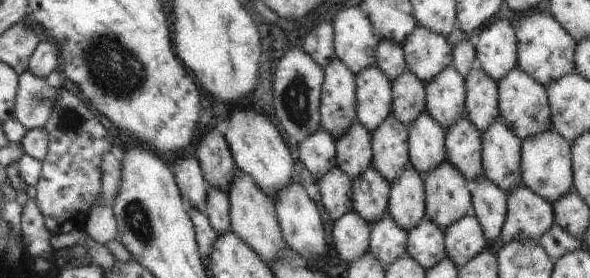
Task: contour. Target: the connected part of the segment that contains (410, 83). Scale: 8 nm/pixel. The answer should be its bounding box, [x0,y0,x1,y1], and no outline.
[391,71,425,126]

